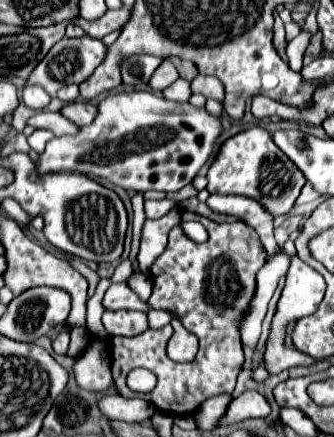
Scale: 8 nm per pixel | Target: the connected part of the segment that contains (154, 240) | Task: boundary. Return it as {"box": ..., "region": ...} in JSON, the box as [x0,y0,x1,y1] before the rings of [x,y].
{"box":[138,206,182,274],"region":[[[176,206],[158,220],[146,220],[144,230],[142,230],[140,252],[138,252],[138,264],[144,274],[148,274],[152,262],[164,252],[170,230],[180,224],[180,214],[182,214],[182,210],[180,210],[180,206]]]}

